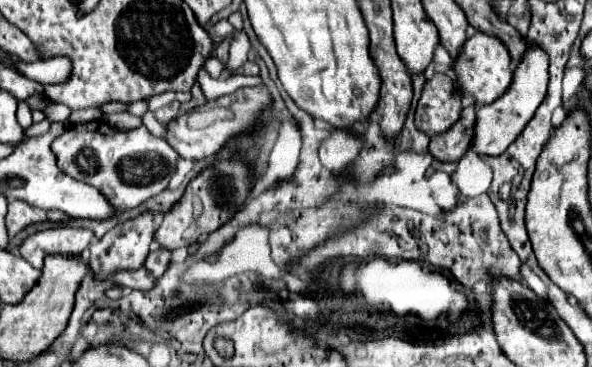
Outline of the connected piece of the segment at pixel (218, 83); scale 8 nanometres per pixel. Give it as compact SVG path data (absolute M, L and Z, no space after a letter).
M203 69L199 73L199 79L197 81L199 81L199 85L201 85L207 101L215 101L215 99L219 99L219 97L223 97L227 93L237 91L239 87L252 87L262 84L262 80L258 75L244 76L240 74L227 77L225 74L221 74L219 78L211 79L207 75L207 71L203 71Z

